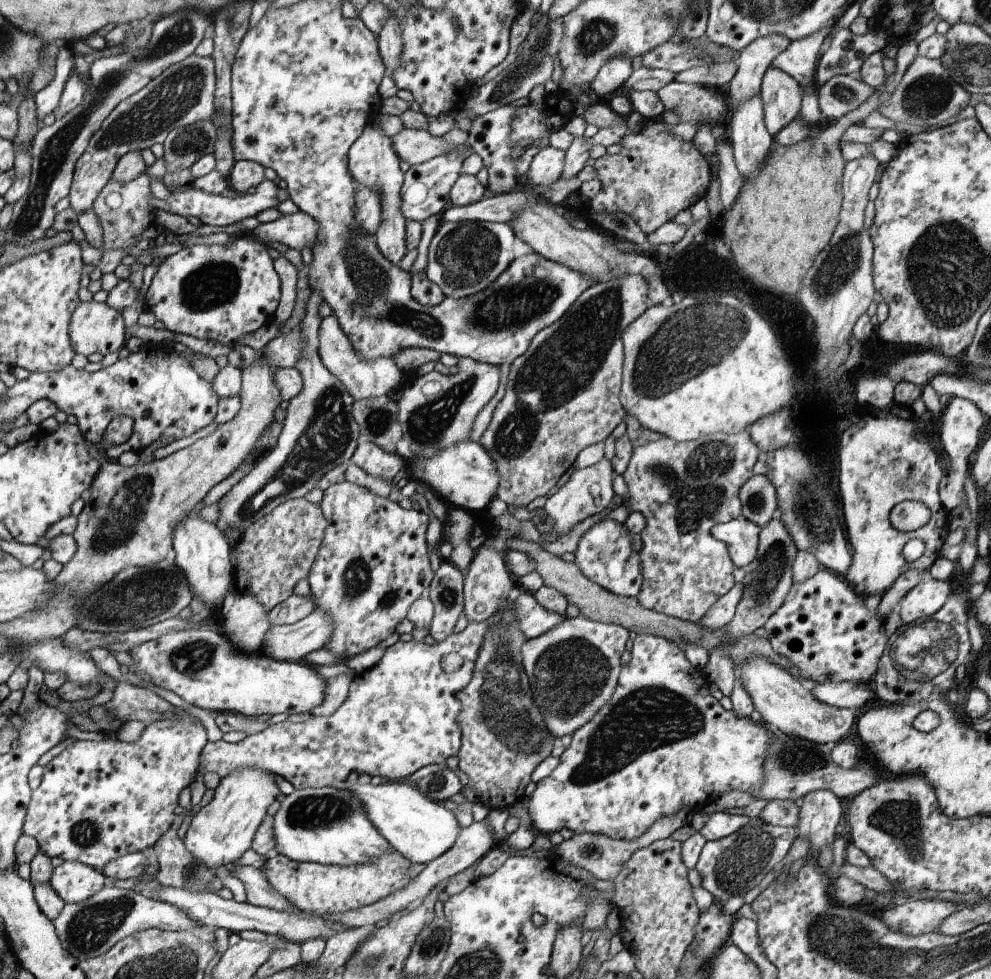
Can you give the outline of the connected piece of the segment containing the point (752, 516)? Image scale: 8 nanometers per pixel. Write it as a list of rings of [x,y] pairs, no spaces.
[[[765,475],[752,476],[739,492],[742,502],[742,515],[760,528],[774,517],[777,510],[777,497],[774,486]]]

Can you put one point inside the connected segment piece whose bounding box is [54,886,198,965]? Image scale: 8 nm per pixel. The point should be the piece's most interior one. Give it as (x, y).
(89, 929)

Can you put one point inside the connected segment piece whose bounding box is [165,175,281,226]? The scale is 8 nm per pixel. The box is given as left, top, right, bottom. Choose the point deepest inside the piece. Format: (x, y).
(213, 209)

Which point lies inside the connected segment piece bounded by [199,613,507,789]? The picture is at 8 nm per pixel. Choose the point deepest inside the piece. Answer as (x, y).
(399, 717)

